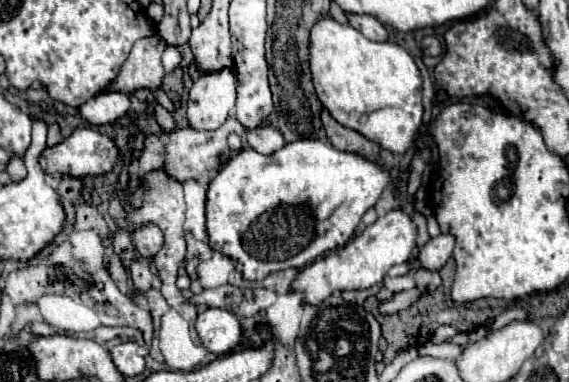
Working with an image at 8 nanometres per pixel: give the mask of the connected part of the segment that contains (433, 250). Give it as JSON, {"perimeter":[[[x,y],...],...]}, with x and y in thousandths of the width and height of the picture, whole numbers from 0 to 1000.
{"perimeter":[[[793,610],[761,620],[740,657],[736,657],[736,683],[747,704],[754,709],[772,709],[793,673],[800,647],[800,620]]]}

